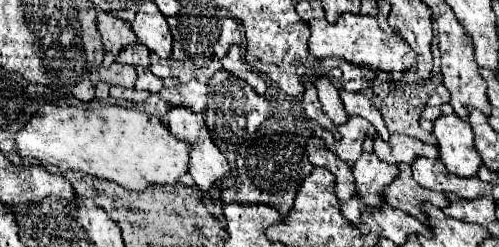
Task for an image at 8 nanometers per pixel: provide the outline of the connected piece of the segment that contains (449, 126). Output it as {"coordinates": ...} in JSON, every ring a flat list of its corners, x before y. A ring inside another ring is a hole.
{"coordinates":[[457,114,437,118,433,134,439,142,439,154,447,170,455,176,477,176,481,158,473,146,473,134,469,134,469,122,457,118]]}

